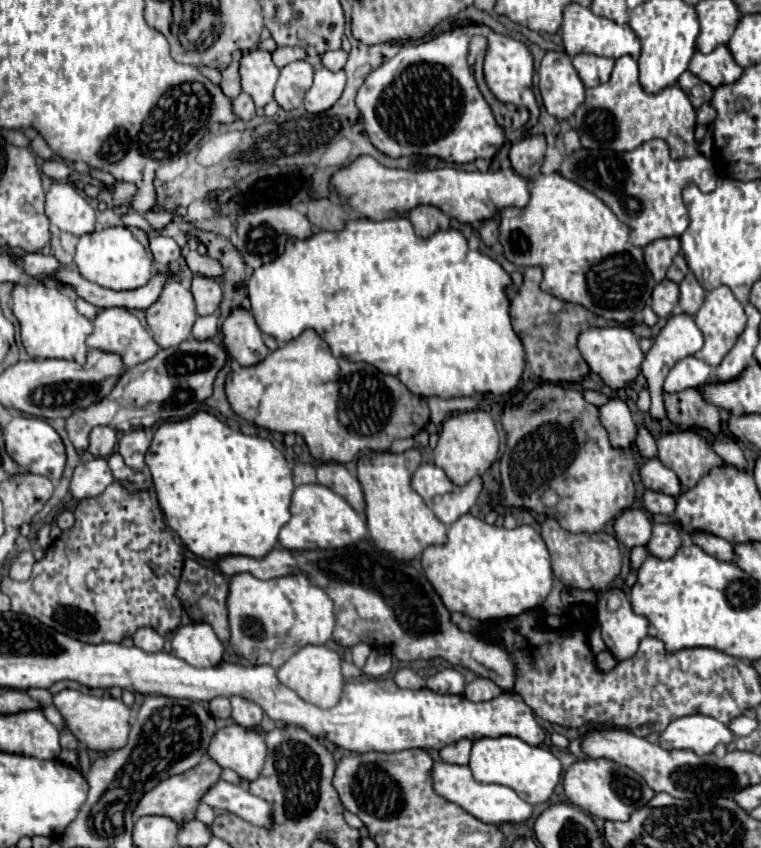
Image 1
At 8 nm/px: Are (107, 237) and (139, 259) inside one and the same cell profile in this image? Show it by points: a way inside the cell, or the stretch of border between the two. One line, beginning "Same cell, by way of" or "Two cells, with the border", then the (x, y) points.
Same cell, by way of (127, 258)

